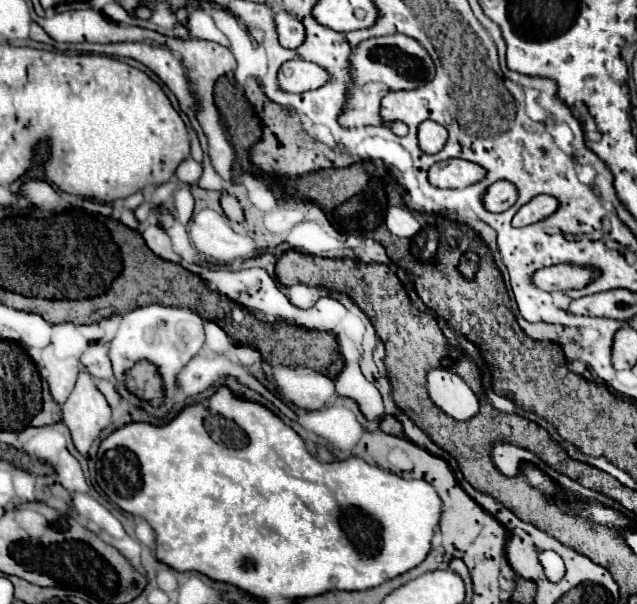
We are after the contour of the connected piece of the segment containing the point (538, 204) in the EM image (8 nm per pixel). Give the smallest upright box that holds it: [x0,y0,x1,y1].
[512,195,558,227]

